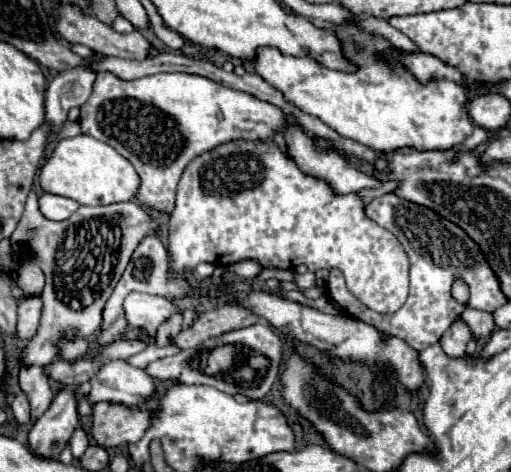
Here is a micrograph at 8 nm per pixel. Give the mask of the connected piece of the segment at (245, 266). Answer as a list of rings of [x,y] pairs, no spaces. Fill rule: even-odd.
[[[253,260],[241,261],[229,266],[230,271],[234,272],[236,275],[245,280],[255,278],[260,272],[260,269],[260,264]]]

